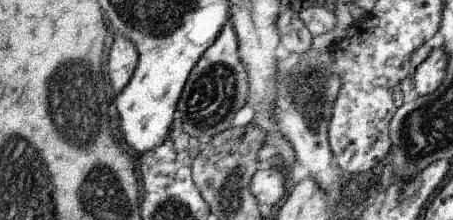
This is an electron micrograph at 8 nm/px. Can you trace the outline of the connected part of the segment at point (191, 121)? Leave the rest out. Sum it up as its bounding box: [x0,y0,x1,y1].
[176,22,248,140]

